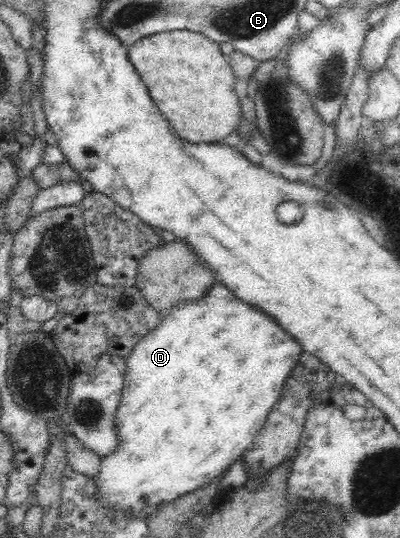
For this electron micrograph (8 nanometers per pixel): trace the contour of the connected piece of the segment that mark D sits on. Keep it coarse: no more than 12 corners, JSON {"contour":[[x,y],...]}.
{"contour":[[219,281],[125,358],[90,476],[149,519],[227,471],[302,351]]}

